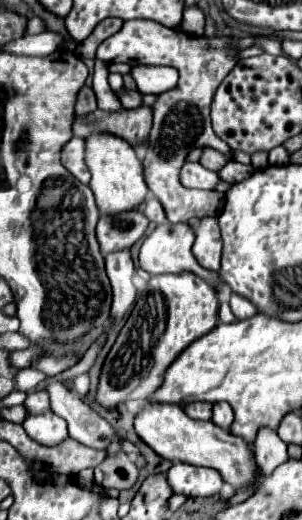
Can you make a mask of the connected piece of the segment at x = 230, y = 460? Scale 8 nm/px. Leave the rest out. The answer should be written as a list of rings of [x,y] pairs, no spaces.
[[[145,402],[141,412],[135,418],[137,436],[153,448],[165,460],[179,460],[193,466],[215,468],[225,482],[233,488],[243,488],[247,482],[255,480],[255,460],[253,452],[243,438],[221,430],[211,420],[193,420],[185,414],[185,410],[177,404],[161,404],[161,402]]]

